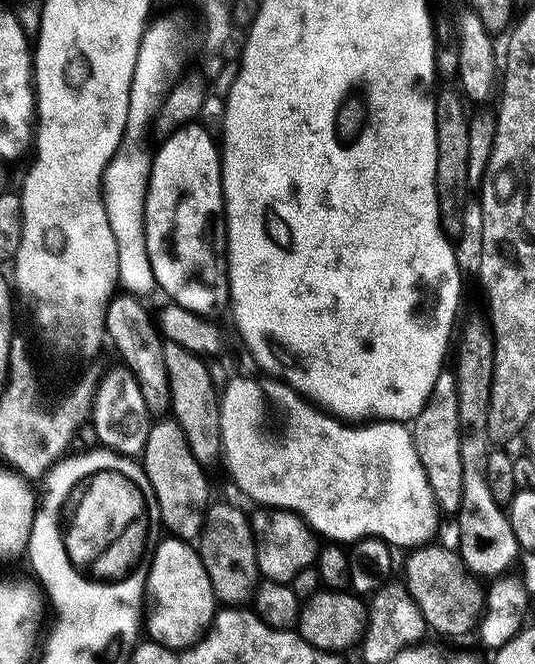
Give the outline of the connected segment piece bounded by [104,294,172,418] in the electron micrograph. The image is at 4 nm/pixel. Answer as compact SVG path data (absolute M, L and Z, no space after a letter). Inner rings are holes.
M131 294L113 295L106 310L104 330L110 344L116 347L121 356L123 367L134 374L138 386L142 390L142 402L146 402L149 417L164 418L169 415L172 407L170 378L167 376L166 358L163 357L165 341L158 331L157 325L152 325L148 312L144 309L145 301Z

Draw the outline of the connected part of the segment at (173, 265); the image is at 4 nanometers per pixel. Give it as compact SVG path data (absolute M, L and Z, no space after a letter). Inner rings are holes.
M185 126L177 128L167 137L168 140L160 149L155 149L152 158L152 173L148 179L148 193L144 203L144 229L146 230L146 254L150 254L150 266L154 270L157 289L169 296L171 303L178 307L184 307L196 316L212 318L215 312L220 312L229 307L228 298L228 258L226 255L226 237L224 234L224 187L222 186L222 174L220 173L221 149L212 141L212 136L204 128L197 126Z

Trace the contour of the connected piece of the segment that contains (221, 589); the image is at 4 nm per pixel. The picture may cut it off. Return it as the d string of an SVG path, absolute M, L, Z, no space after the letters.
M213 503L204 515L204 528L198 537L202 566L210 578L217 601L224 606L248 606L253 603L262 577L256 557L256 539L252 537L249 513L232 504Z

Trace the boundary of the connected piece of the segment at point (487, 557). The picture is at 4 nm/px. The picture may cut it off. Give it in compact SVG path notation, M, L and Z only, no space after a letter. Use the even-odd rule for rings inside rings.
M468 320L459 329L460 345L455 345L456 423L460 433L460 461L462 462L462 494L460 495L460 545L458 551L464 564L477 578L497 578L503 575L516 558L518 545L514 530L505 511L493 499L487 485L486 464L490 451L488 415L492 397L494 374L494 346L492 329L480 320Z

